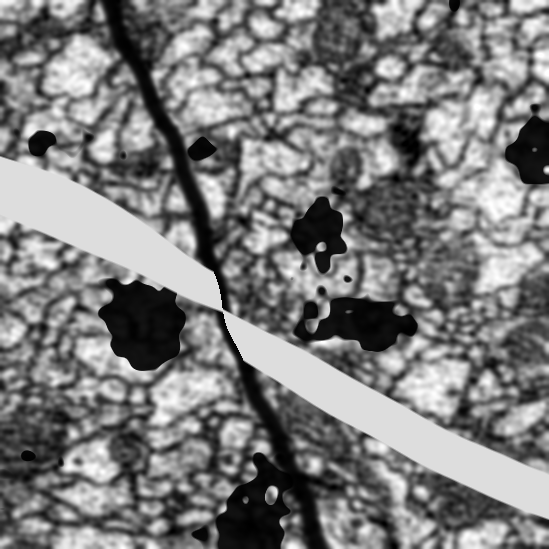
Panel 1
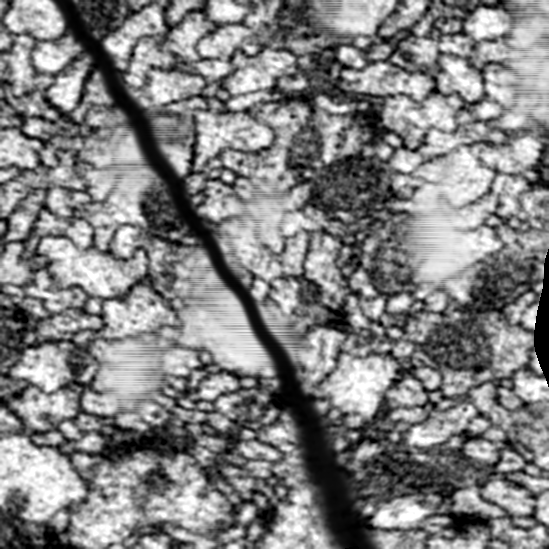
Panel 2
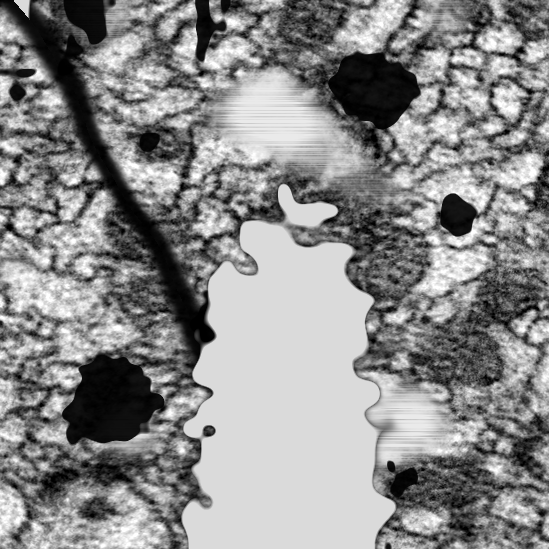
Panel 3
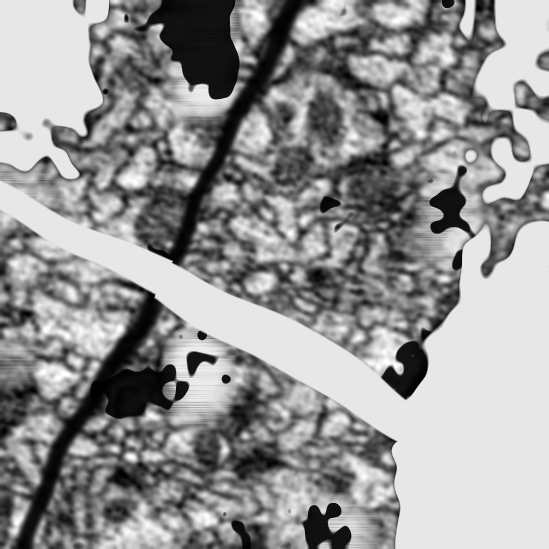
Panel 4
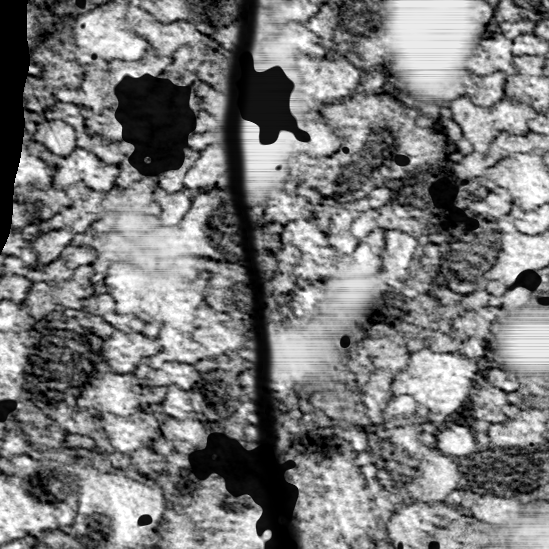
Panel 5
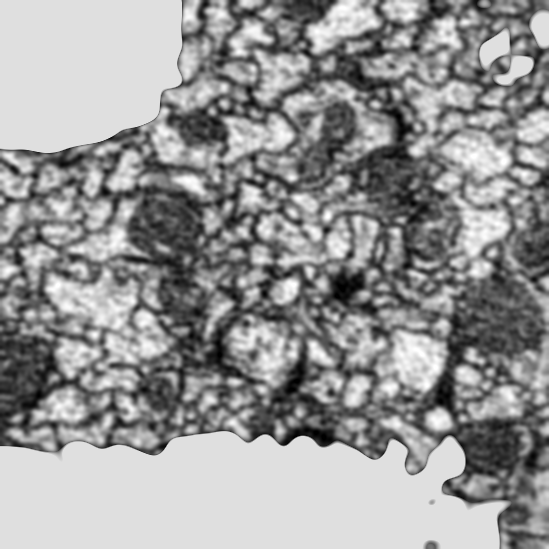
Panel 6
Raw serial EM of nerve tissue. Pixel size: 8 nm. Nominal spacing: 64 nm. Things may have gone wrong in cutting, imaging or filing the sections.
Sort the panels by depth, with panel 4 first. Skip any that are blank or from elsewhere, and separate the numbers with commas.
4, 6, 5, 3, 2, 1

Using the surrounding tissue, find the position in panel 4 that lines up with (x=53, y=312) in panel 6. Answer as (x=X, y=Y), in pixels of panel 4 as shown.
(x=35, y=334)

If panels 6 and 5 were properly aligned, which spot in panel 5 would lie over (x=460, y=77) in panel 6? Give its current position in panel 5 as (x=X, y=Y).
(x=512, y=102)

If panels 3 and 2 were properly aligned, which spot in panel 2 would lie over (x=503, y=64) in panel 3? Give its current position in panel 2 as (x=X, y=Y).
(x=493, y=51)

